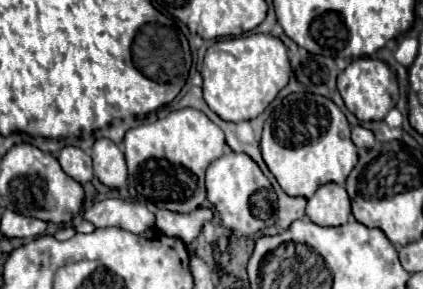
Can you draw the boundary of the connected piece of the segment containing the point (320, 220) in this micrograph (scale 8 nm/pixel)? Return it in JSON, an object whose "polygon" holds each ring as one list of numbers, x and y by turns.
{"polygon":[[325,184,307,202,307,218,317,226,341,226,351,216,351,202,343,186]]}

